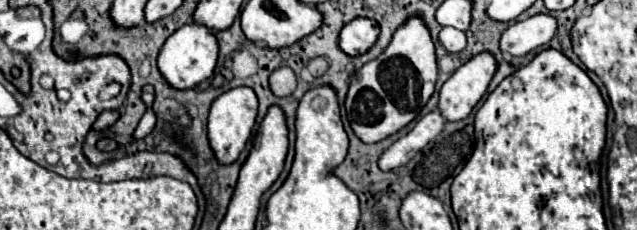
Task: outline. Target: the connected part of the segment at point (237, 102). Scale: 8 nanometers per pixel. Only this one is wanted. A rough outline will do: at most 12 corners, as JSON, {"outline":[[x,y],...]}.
{"outline":[[246,86],[214,100],[208,140],[218,164],[238,160],[258,98]]}

